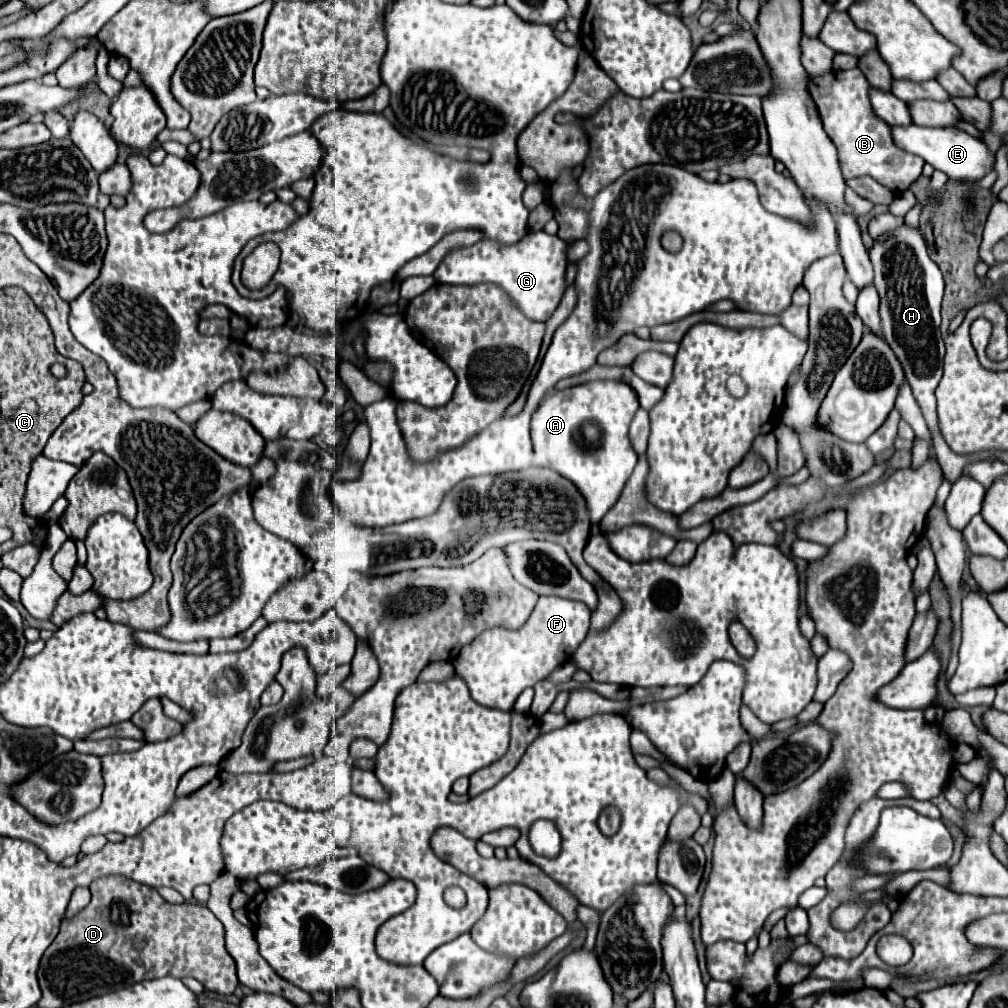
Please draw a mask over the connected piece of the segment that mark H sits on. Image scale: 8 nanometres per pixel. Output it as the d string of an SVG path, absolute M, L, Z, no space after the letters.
M906 225L890 233L884 243L876 241L870 251L870 261L874 265L880 293L882 335L902 361L906 381L912 387L928 429L932 433L940 433L934 391L942 377L944 359L944 341L940 335L940 303L944 295L942 273L930 259L920 231L908 229Z

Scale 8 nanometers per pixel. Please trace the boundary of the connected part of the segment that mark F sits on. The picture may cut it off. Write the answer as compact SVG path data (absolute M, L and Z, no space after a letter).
M540 597L530 621L520 631L488 629L478 635L466 649L460 651L454 661L456 675L462 677L476 703L492 709L512 711L518 695L526 687L534 687L538 681L550 675L550 671L562 661L568 661L590 629L590 611L582 601L564 597Z

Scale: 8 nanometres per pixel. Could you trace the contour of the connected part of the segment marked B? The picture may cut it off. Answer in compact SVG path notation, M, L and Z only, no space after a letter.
M858 67L850 71L826 73L826 77L810 77L808 89L822 117L824 131L838 149L838 161L844 179L870 175L880 185L892 189L894 193L900 193L920 177L924 167L922 157L894 145L890 125L878 119L870 109L870 83Z

